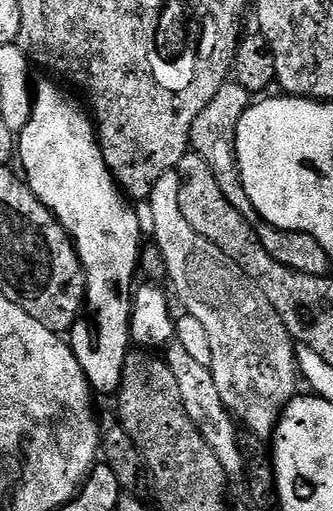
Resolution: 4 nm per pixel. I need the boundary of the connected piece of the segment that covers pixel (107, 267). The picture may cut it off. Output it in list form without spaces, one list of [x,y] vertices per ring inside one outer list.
[[[44,83],[40,88],[37,86],[34,100],[29,124],[18,135],[18,163],[20,159],[21,165],[24,166],[23,174],[26,176],[28,188],[39,197],[42,205],[46,205],[56,214],[56,220],[71,235],[80,264],[84,266],[84,273],[88,277],[86,296],[88,312],[81,314],[72,326],[70,332],[72,352],[78,357],[78,365],[82,365],[84,375],[88,378],[88,386],[93,392],[100,394],[101,391],[104,395],[115,396],[120,390],[120,382],[124,379],[124,362],[130,353],[130,324],[134,294],[132,278],[136,275],[136,266],[139,263],[141,266],[142,263],[140,219],[102,157],[98,131],[89,112],[85,108],[84,112],[74,100],[67,99],[52,83]]]

